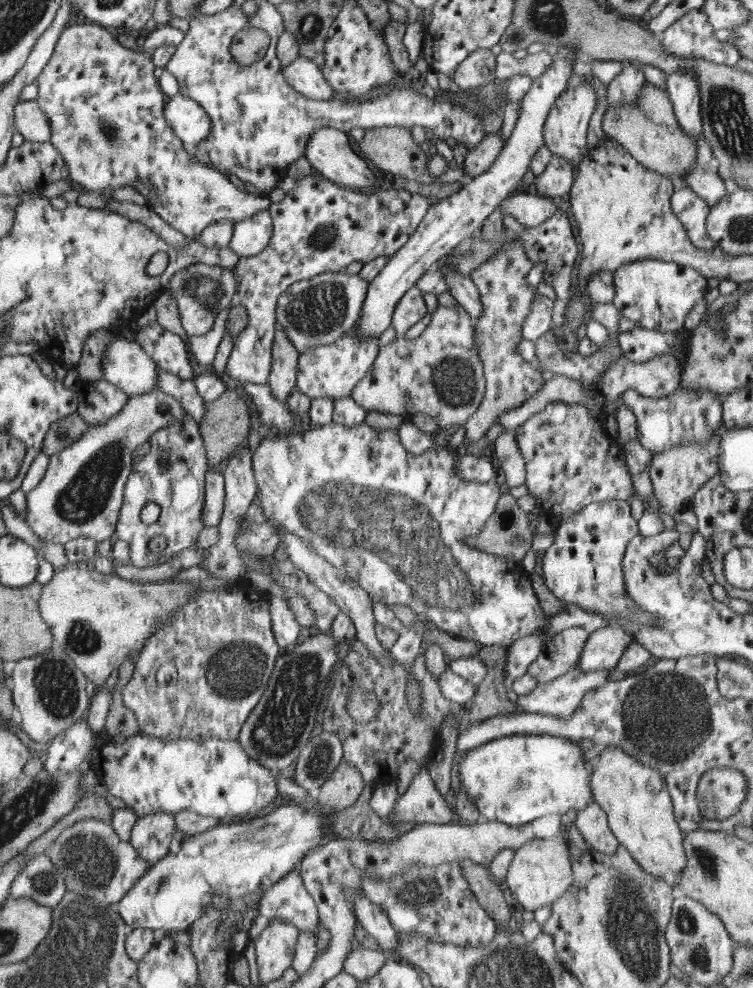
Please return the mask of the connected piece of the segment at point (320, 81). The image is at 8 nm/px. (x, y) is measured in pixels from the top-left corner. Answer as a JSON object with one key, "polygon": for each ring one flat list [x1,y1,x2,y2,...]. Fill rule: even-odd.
{"polygon":[[301,55,290,66,284,68,285,79,304,97,315,100,330,101,335,91,322,76,317,64]]}

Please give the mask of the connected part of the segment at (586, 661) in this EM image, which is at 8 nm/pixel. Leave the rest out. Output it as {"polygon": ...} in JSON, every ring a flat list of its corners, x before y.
{"polygon":[[606,627,592,631,586,639,577,668,582,672,614,668,630,643,634,643,632,632,624,632,622,628]]}

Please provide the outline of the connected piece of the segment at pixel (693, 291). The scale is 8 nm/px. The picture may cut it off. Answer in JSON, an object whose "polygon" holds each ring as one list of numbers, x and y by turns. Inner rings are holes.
{"polygon":[[638,259,632,263,622,264,613,272,615,296,613,306,624,318,636,323,636,327,657,332,681,331,686,316,689,316,694,306,706,294,706,277,703,273,689,265,678,264,677,261,663,261,662,259]]}

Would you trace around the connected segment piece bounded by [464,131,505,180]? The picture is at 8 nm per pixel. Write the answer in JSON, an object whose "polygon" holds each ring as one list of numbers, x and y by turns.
{"polygon":[[501,131,492,133,485,137,485,140,472,149,464,159,464,174,470,179,480,176,486,172,492,162,498,158,505,143,501,138]]}

